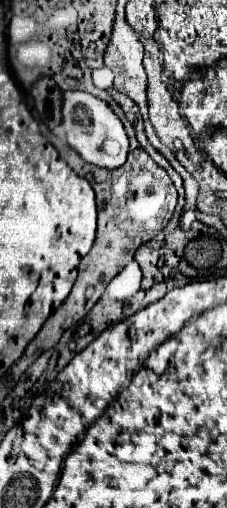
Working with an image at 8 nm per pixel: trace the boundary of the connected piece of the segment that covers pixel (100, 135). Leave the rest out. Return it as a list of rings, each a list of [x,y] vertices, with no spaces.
[[[65,92],[63,100],[63,130],[67,136],[69,146],[89,164],[99,168],[119,168],[125,164],[129,154],[129,136],[121,124],[121,120],[115,116],[115,112],[99,98],[87,94],[87,92]]]

